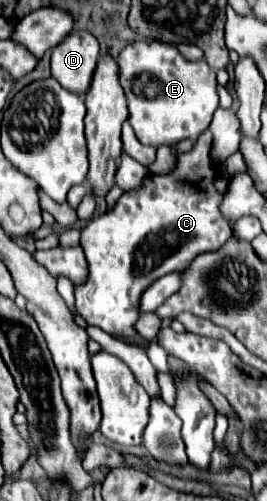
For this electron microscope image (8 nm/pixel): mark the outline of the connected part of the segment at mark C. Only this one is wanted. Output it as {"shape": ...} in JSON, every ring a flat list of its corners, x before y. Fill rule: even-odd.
{"shape":[[211,131,203,133,189,153,177,157,177,167,169,175,147,175,139,189,121,195,113,211,89,221,89,225,81,231,81,247,87,257,87,281,83,285,75,285,75,311,89,325,97,325,111,335,125,335,133,337,137,343,145,343,145,339,135,333,133,323,139,319,139,297,147,285,171,271,181,271,199,253,219,249,233,235,229,221,219,209,223,193,219,193,213,185,219,175,219,167,211,159,211,141]]}

